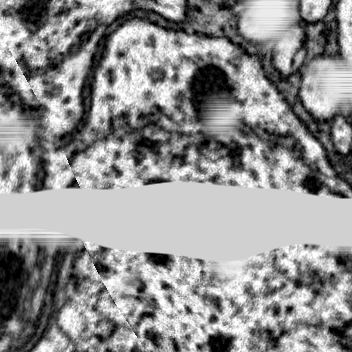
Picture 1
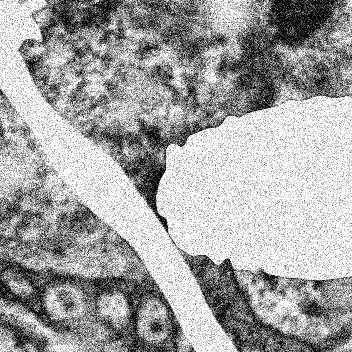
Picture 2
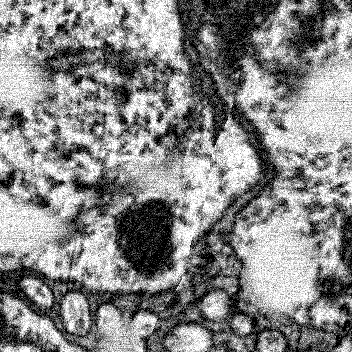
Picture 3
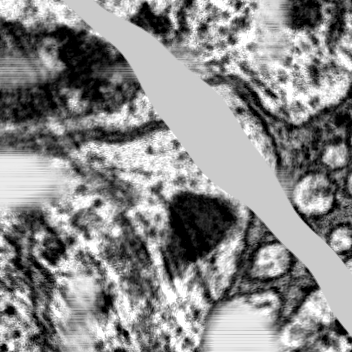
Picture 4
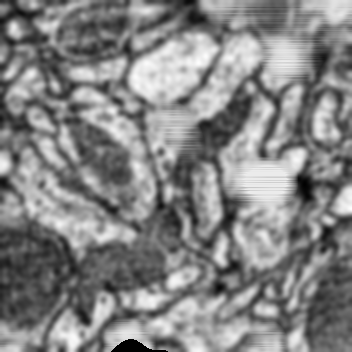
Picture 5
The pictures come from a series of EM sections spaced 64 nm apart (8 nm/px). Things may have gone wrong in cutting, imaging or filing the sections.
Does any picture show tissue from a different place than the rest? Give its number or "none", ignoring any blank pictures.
5

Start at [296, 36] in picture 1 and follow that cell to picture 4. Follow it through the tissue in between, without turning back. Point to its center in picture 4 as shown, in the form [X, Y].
[271, 261]

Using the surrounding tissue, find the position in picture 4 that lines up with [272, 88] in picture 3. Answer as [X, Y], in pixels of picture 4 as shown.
[123, 99]

